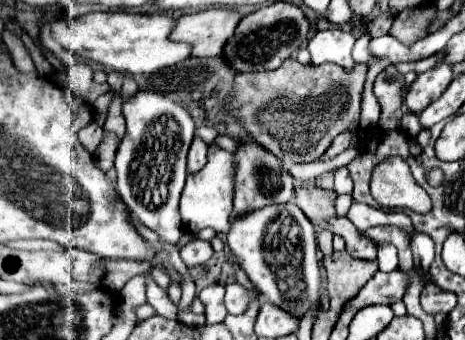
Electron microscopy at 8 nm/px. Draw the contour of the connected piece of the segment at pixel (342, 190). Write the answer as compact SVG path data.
M340 167L334 177L334 191L338 195L350 195L350 185L352 185L352 179L350 179L346 167Z

